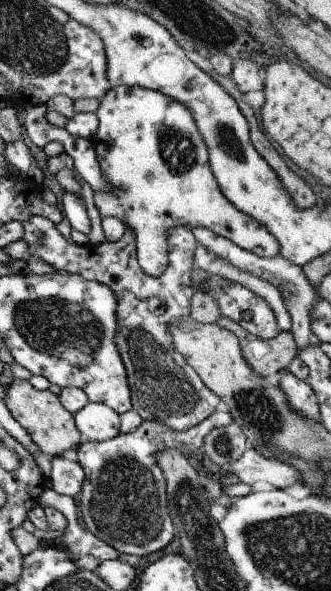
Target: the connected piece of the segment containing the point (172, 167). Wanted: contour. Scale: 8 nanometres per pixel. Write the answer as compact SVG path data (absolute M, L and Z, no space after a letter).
M119 85L106 92L94 114L97 130L90 144L98 160L100 174L110 186L110 192L93 192L93 204L100 217L116 218L124 227L128 226L132 230L135 256L141 272L154 277L164 272L168 252L166 230L175 227L208 228L241 250L252 252L258 257L272 258L278 254L278 242L274 236L270 236L270 232L266 232L266 228L259 226L250 216L238 212L220 193L208 166L206 146L186 106L154 90Z

